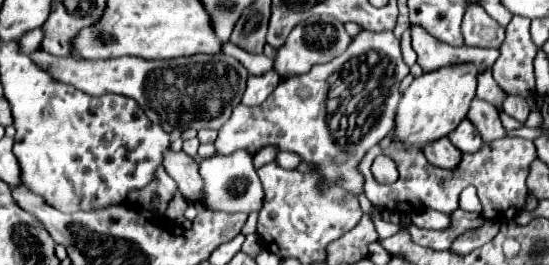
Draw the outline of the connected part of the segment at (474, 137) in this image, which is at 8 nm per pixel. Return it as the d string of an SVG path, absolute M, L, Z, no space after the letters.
M463 119L463 123L459 123L459 127L453 129L447 137L463 153L477 153L483 147L483 141L481 141L475 125L471 125L471 121L467 121L467 119Z

